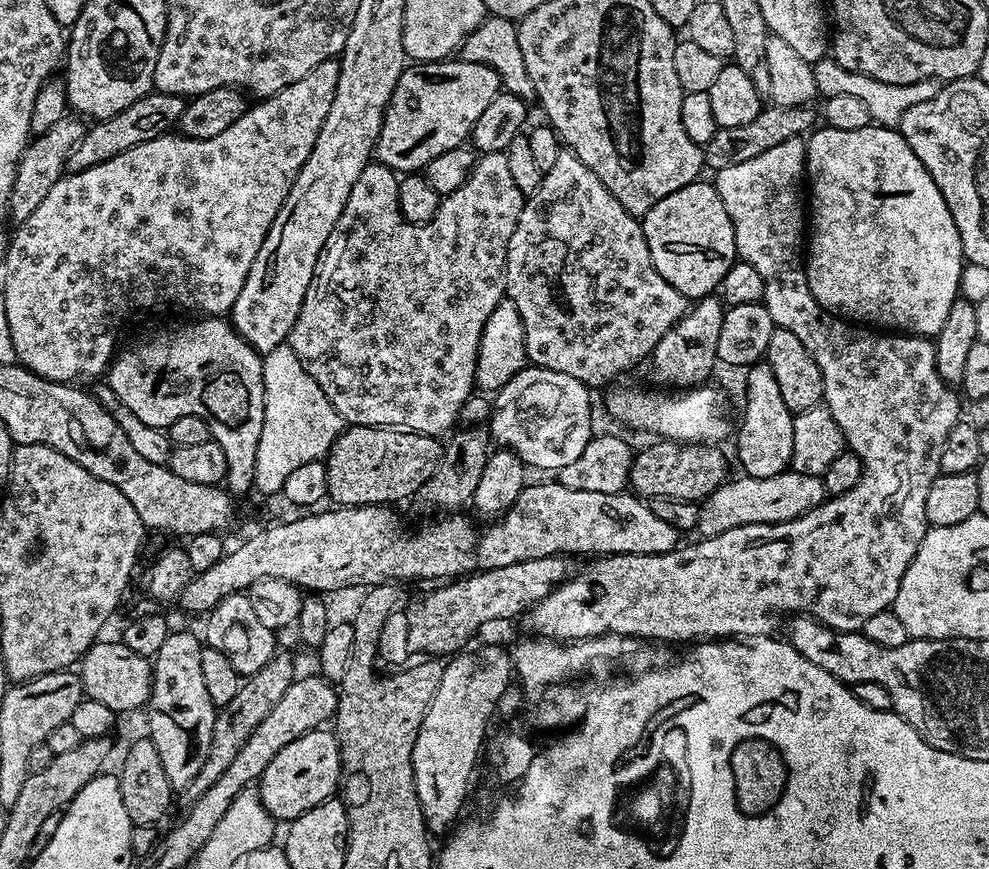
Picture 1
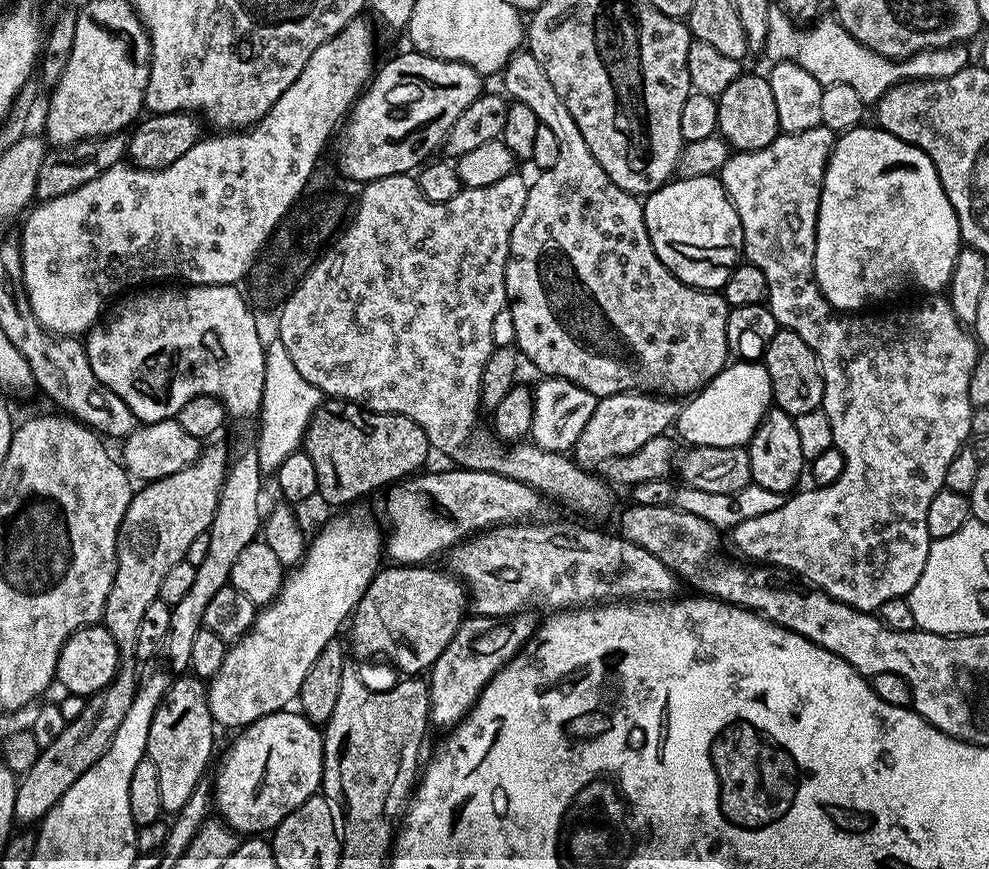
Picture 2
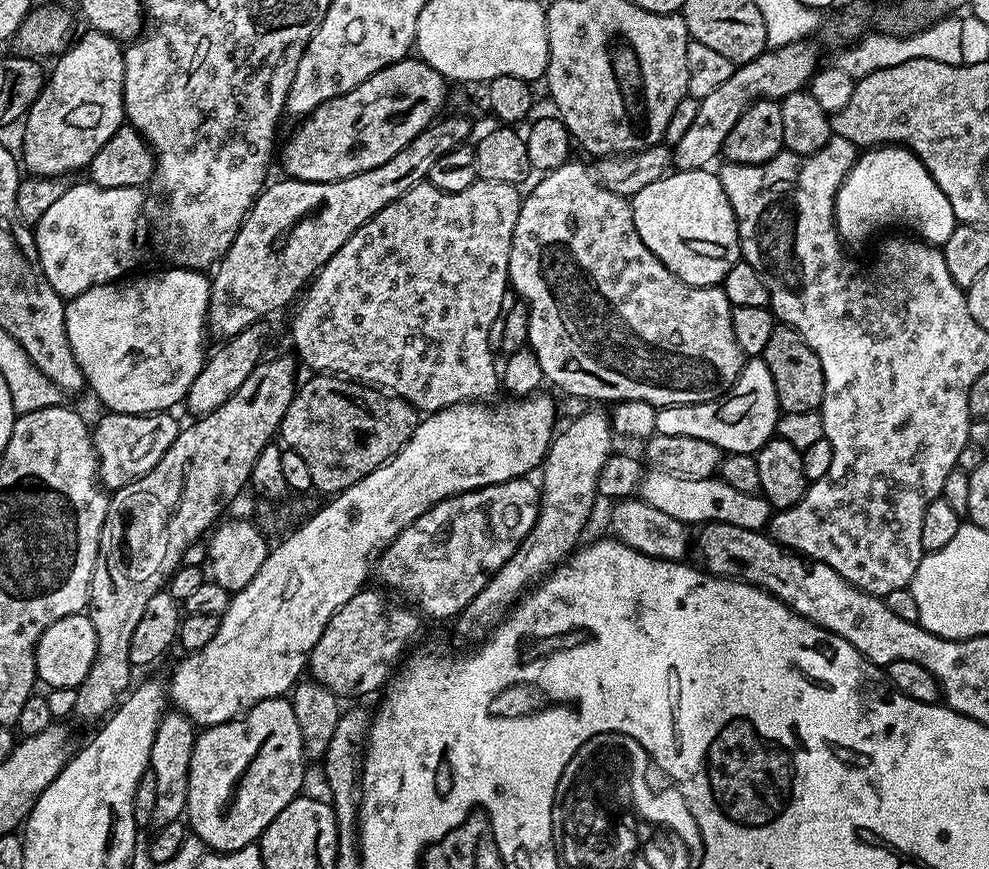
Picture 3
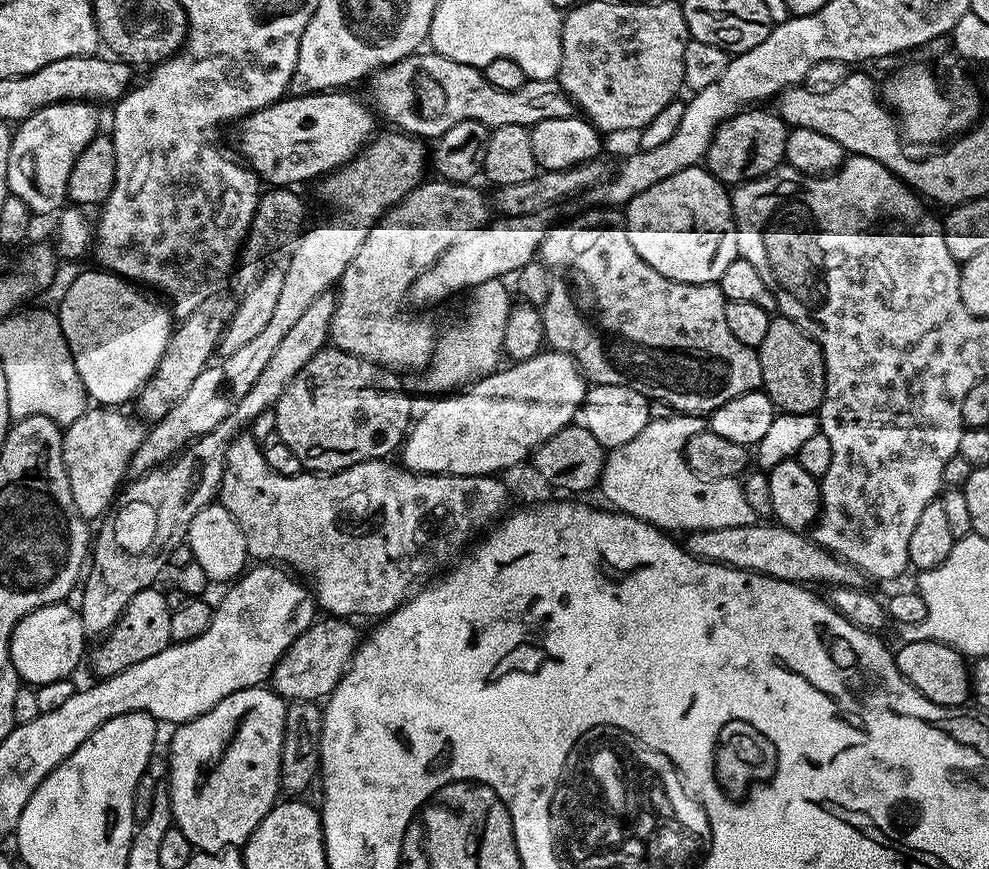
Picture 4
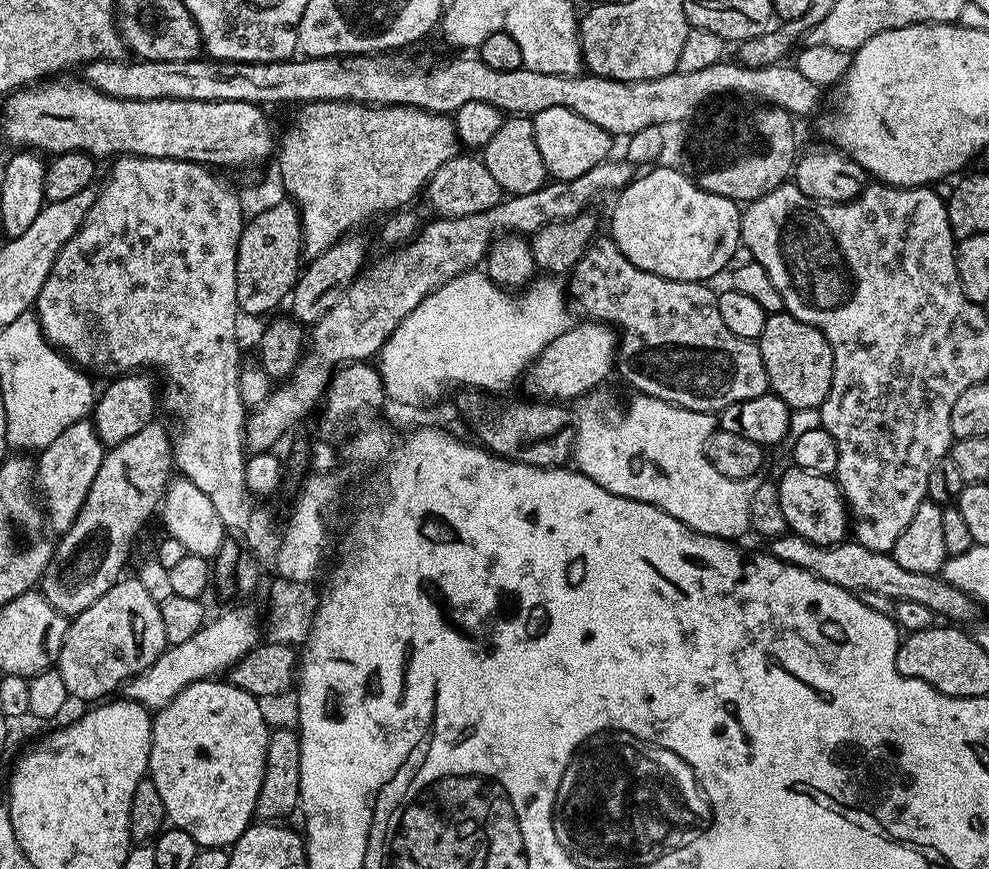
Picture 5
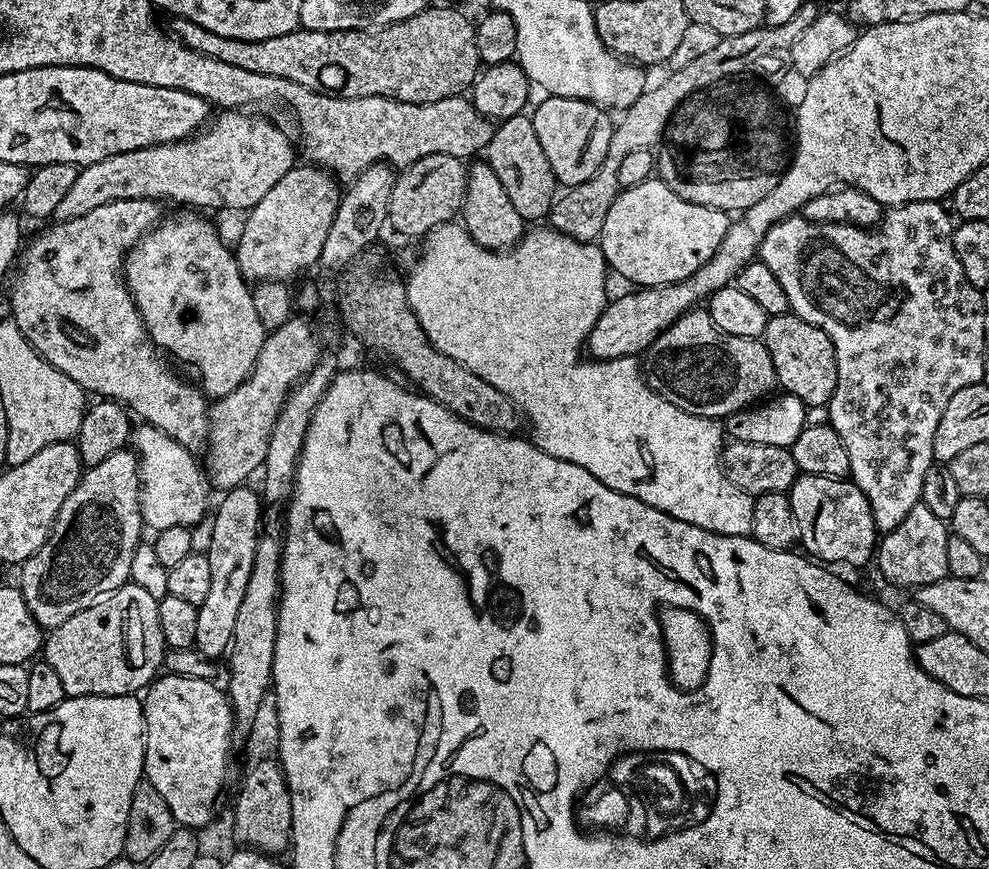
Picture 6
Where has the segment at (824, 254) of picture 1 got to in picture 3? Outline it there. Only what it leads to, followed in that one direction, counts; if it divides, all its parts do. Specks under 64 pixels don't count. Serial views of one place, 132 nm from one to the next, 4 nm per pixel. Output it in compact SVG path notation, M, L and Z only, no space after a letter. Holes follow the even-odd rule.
M877 146L857 155L850 174L846 174L836 195L834 214L836 232L845 245L860 244L863 240L870 239L879 228L888 228L891 224L905 224L909 228L907 231L915 234L925 244L942 246L950 238L950 234L954 234L958 223L954 210L950 210L946 194L938 190L938 182L934 182L924 163L913 152L899 146Z

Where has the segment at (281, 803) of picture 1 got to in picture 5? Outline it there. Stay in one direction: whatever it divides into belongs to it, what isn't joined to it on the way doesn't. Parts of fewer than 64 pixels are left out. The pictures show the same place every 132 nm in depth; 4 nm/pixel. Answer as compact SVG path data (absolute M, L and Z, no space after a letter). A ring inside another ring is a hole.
M227 679L199 680L186 686L165 708L152 716L152 745L148 755L147 775L158 786L162 806L166 806L167 823L186 830L201 849L223 848L235 844L256 816L258 790L266 770L266 746L270 723L257 697L234 686Z

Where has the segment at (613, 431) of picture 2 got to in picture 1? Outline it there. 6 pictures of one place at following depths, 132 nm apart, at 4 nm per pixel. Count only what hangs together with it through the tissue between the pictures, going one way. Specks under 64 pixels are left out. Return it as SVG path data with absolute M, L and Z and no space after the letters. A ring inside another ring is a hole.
M719 295L704 296L689 307L677 324L666 330L650 357L650 364L656 367L658 383L669 384L672 390L687 390L699 388L707 381L704 379L718 368L716 351L725 311Z

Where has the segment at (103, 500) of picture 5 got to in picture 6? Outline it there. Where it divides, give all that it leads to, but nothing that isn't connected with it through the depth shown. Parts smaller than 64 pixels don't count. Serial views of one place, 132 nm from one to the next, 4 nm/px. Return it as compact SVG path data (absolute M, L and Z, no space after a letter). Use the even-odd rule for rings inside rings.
M119 448L110 454L110 458L98 462L98 466L81 475L78 486L70 490L70 498L62 502L62 510L58 510L58 518L48 540L19 569L19 590L41 629L56 628L66 622L66 618L78 614L78 610L86 610L86 606L129 583L130 561L134 559L134 550L142 543L140 531L145 531L145 528L140 513L140 461L136 459L135 451Z

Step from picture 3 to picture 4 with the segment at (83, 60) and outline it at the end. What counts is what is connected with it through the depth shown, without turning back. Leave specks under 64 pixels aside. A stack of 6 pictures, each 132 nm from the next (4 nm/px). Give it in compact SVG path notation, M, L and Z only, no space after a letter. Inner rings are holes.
M64 100L61 104L51 104L30 114L30 118L15 125L10 146L10 163L6 169L6 182L9 193L22 198L22 202L30 206L33 217L48 215L51 217L65 207L68 200L70 170L74 167L74 162L78 162L78 154L82 154L82 150L86 150L88 143L98 134L99 128L96 127L100 124L100 116L96 113L96 108L97 105L92 102Z

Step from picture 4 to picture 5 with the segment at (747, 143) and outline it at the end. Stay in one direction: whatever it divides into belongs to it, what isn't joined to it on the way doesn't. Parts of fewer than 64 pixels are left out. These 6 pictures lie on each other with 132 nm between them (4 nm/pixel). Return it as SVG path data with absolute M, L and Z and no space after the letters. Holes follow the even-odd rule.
M765 106L760 118L758 118L758 124L764 130L764 134L770 136L768 144L770 144L770 150L774 150L774 152L770 152L766 156L756 156L756 158L744 160L744 162L740 162L728 170L708 174L704 178L703 186L700 187L702 190L737 202L751 202L770 194L770 190L774 190L779 184L785 183L793 175L798 159L796 128L792 125L795 124L794 117L781 108Z

